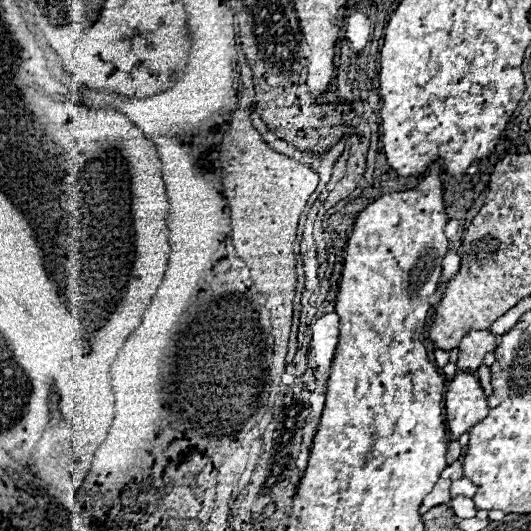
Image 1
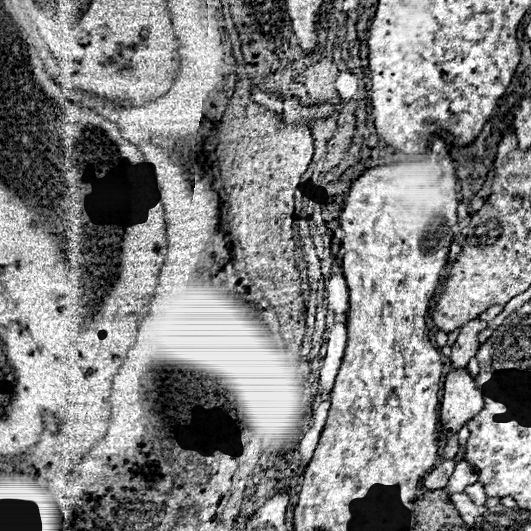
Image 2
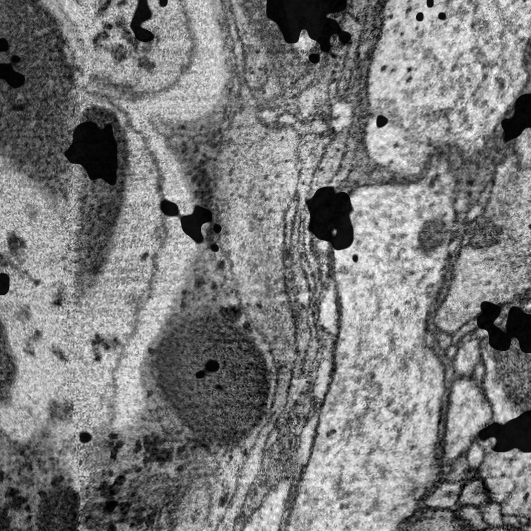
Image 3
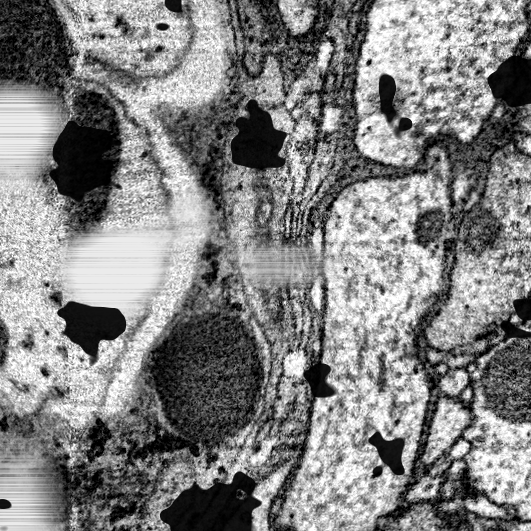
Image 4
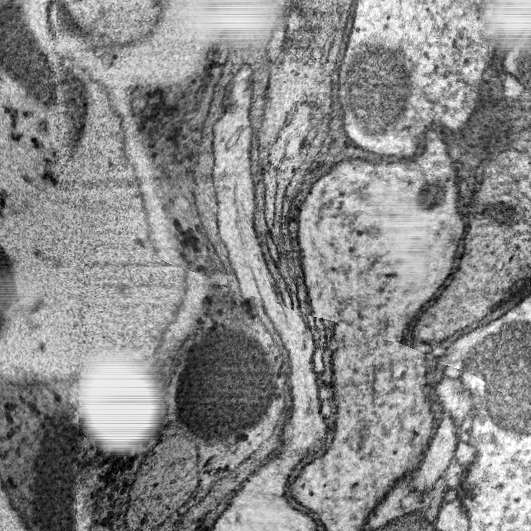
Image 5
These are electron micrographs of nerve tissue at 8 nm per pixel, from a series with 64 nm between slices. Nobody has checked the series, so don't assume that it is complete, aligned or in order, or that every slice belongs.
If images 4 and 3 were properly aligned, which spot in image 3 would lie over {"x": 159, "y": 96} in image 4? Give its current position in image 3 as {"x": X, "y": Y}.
{"x": 157, "y": 106}

